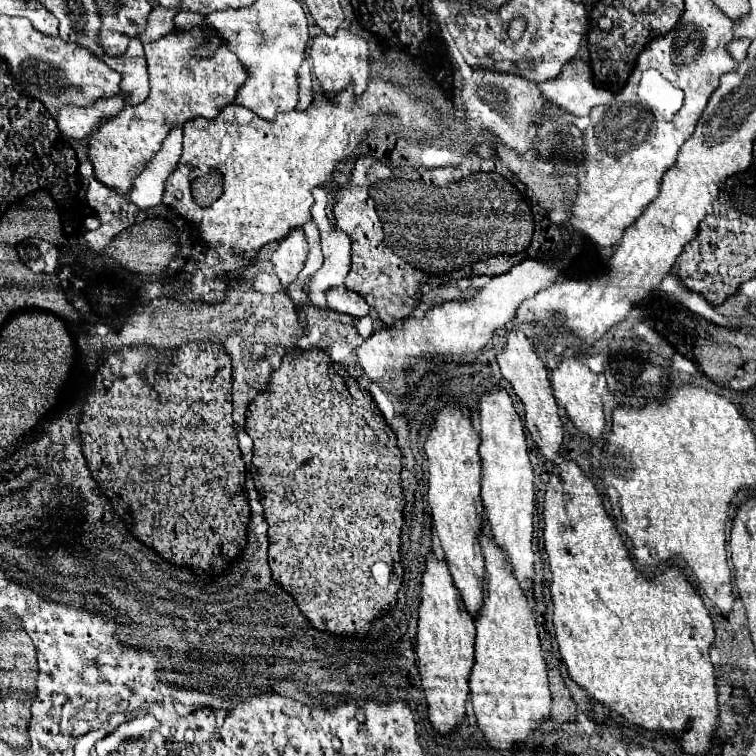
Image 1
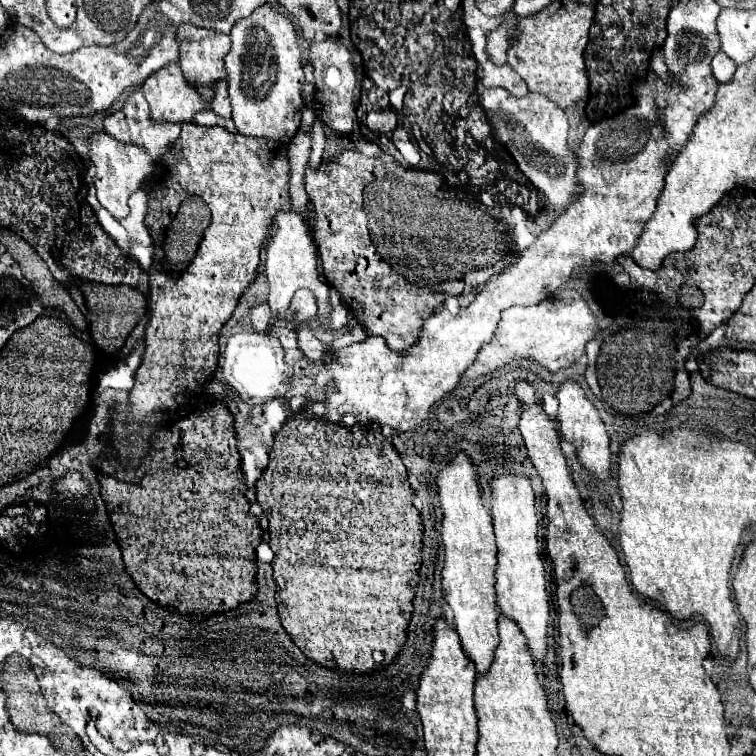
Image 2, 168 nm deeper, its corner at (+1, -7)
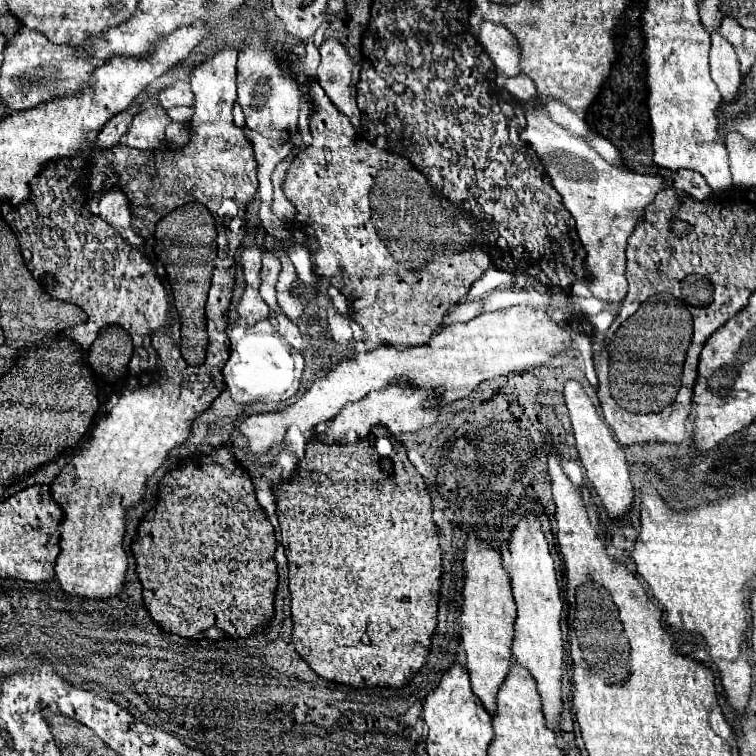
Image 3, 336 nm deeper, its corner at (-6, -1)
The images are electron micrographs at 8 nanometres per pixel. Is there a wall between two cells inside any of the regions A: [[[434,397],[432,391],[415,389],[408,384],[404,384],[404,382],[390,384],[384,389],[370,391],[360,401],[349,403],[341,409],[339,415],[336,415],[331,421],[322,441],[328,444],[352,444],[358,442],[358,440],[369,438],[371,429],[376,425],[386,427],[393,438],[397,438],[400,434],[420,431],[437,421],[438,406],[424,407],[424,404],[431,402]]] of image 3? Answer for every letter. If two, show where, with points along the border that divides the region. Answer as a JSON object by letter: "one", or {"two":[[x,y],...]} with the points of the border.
{"A":"one"}

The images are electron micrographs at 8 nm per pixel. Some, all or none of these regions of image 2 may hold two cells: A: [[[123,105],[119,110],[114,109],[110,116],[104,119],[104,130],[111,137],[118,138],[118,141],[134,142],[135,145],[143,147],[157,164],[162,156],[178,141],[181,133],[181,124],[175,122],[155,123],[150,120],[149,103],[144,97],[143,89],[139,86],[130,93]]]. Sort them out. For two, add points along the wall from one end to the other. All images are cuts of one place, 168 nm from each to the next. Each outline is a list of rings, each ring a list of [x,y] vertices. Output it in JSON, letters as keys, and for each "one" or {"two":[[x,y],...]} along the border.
{"A":"one"}

